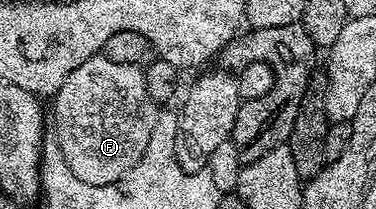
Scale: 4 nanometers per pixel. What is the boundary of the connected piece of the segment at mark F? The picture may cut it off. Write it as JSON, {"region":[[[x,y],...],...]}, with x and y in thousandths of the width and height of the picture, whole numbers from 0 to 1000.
{"region":[[[255,268],[226,287],[215,325],[194,325],[184,364],[144,450],[146,488],[146,641],[141,675],[162,708],[162,746],[173,746],[173,785],[194,818],[205,861],[226,861],[226,880],[301,880],[343,804],[375,766],[386,708],[396,689],[396,651],[407,632],[418,493],[402,469],[388,421],[383,340],[354,306],[311,306],[301,287]]]}

